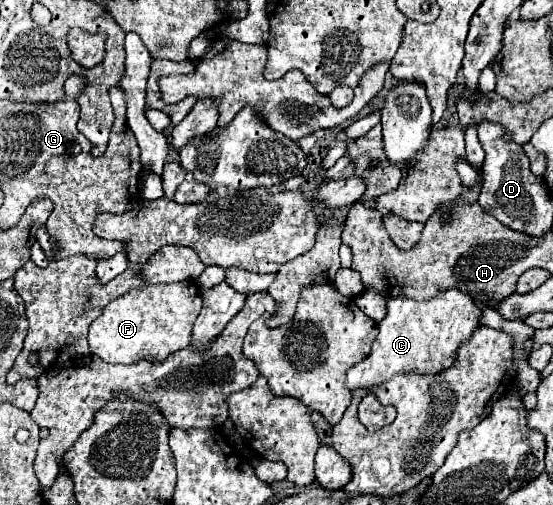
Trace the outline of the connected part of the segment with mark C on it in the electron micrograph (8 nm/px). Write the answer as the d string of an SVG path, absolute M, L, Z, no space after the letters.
M449 290L447 294L439 294L439 298L427 300L427 302L415 302L403 296L397 296L387 302L387 316L377 324L379 334L373 340L373 348L365 360L355 364L353 368L347 370L347 380L345 386L355 392L355 390L367 390L367 396L363 396L359 404L359 420L367 426L367 430L379 430L381 426L389 424L393 420L393 408L391 406L381 406L379 398L373 396L373 388L381 386L395 374L441 374L443 370L455 366L457 362L457 350L463 342L467 342L473 332L481 326L481 308L473 302L471 296L459 292L459 290Z

